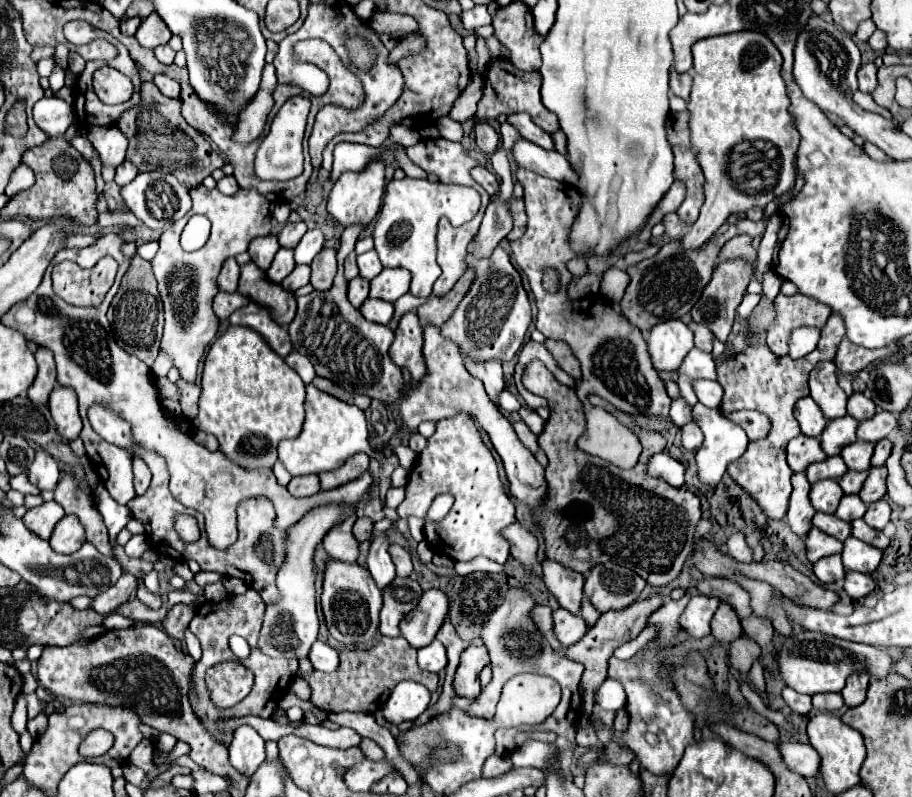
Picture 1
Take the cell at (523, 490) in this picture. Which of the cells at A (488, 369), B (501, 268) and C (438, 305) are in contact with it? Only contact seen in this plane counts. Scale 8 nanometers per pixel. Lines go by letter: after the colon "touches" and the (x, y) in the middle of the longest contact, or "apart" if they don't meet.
A: touches (480, 383)
B: touches (452, 341)
C: touches (432, 324)

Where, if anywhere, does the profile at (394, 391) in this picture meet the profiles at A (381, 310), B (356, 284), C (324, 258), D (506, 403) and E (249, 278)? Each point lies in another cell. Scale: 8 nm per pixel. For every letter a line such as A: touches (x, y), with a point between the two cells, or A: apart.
A: touches (370, 321)
B: touches (348, 298)
C: touches (328, 288)
D: apart
E: touches (295, 313)

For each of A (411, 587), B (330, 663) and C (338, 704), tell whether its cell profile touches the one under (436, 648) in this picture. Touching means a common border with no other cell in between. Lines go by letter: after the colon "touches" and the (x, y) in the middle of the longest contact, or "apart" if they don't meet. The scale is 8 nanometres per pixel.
A: apart
B: apart
C: touches (421, 667)

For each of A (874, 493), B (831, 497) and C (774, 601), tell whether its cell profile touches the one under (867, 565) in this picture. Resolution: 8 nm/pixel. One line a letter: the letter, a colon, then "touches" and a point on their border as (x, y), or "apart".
A: apart
B: apart
C: apart

